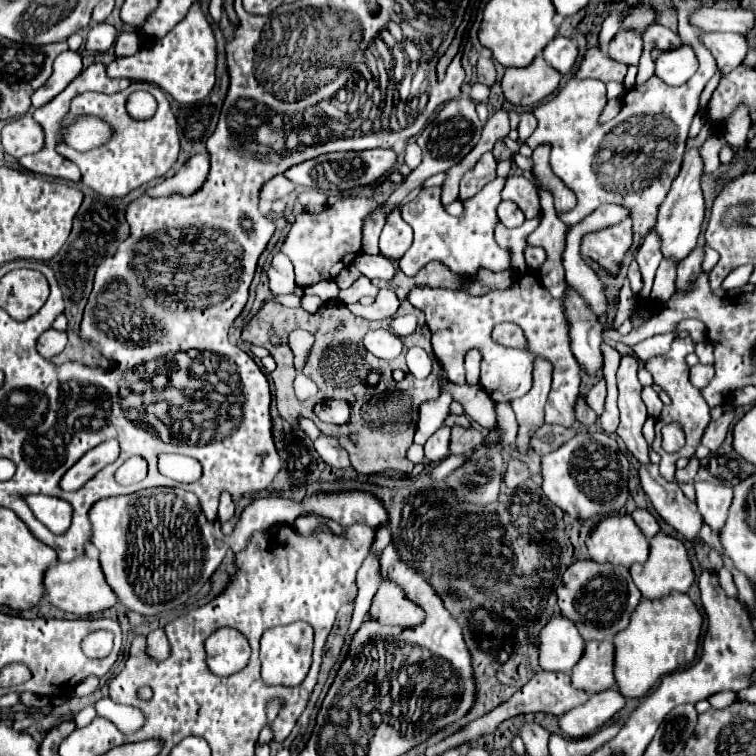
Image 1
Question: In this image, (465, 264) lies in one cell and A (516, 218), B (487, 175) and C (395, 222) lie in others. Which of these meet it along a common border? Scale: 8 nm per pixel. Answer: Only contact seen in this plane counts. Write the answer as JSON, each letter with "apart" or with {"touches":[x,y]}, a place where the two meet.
{"A":{"touches":[496,211]},"B":{"touches":[480,189]},"C":{"touches":[409,227]}}

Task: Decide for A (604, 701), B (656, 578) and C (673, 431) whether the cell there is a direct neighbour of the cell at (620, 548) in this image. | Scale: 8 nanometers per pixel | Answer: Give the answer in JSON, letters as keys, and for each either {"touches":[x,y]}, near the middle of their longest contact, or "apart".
{"A":"apart","B":{"touches":[647,556]},"C":"apart"}

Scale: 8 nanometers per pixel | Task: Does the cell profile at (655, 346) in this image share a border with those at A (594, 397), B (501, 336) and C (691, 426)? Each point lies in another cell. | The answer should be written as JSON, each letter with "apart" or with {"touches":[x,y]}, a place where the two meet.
{"A":"apart","B":"apart","C":{"touches":[661,354]}}

